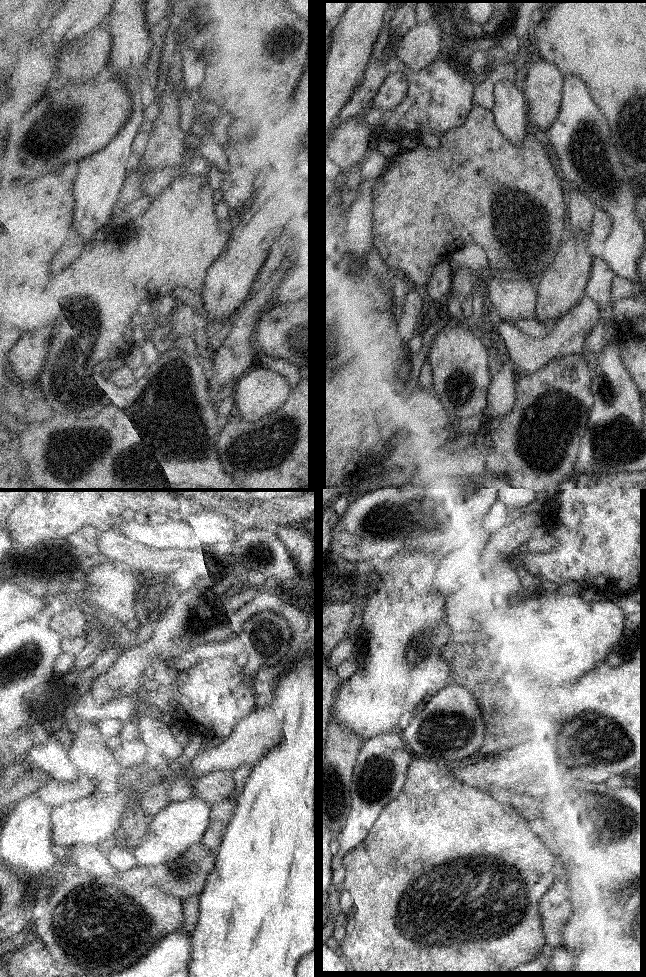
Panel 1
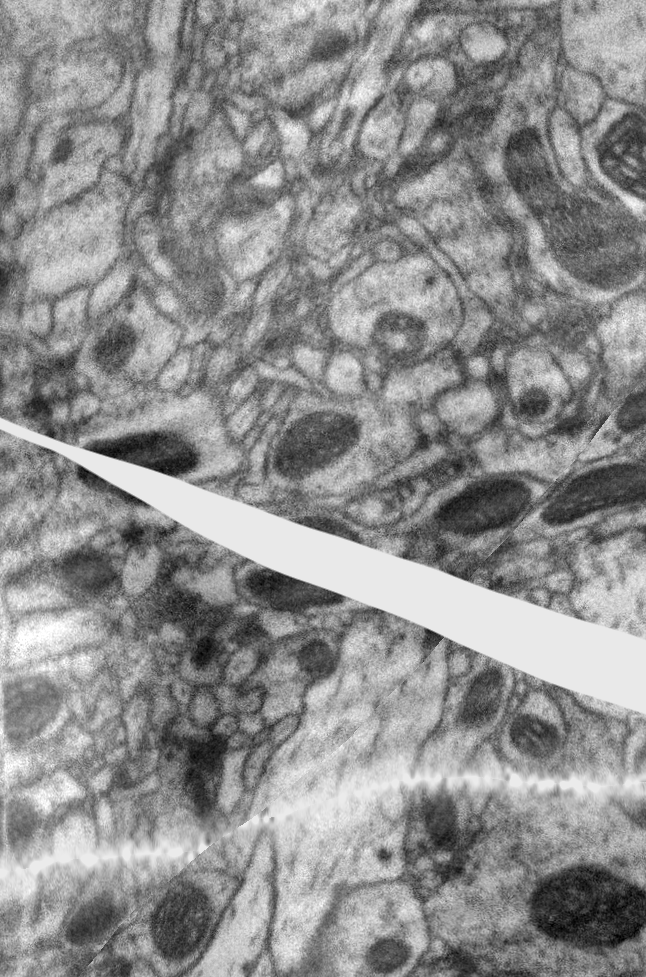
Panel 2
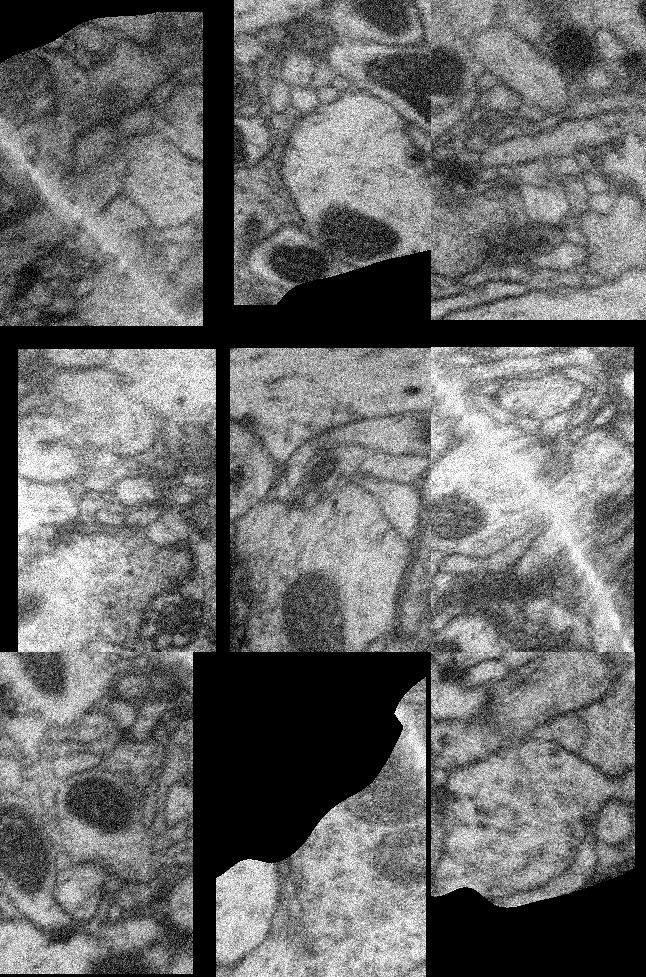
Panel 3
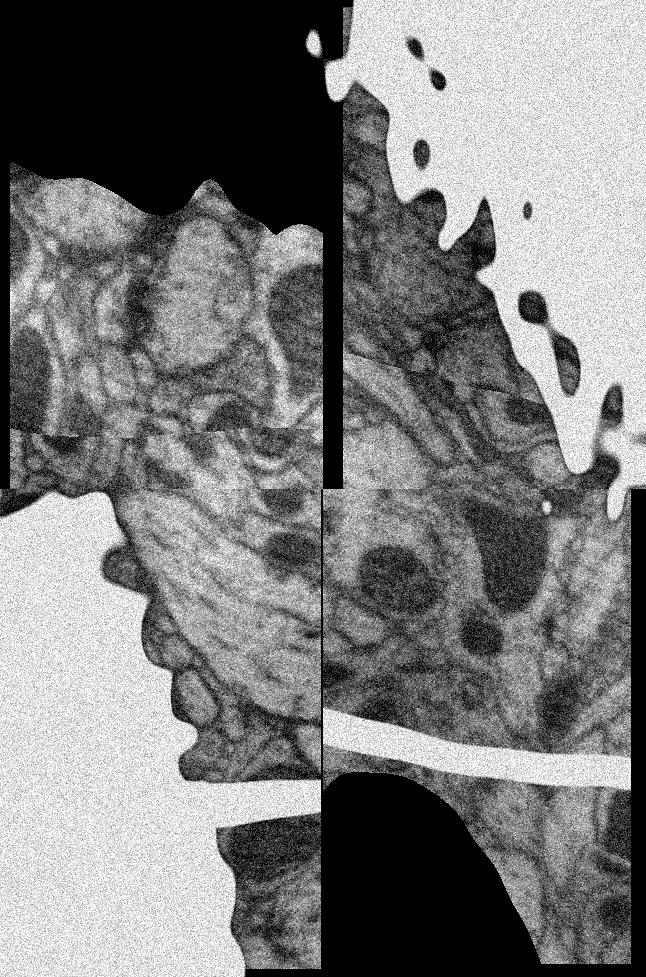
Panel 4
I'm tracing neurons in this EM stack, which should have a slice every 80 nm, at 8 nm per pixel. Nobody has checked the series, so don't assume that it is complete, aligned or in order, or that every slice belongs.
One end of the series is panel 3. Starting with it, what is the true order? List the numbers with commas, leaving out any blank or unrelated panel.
3, 2, 4, 1

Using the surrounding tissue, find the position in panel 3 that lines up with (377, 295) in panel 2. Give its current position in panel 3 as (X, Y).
(488, 477)

